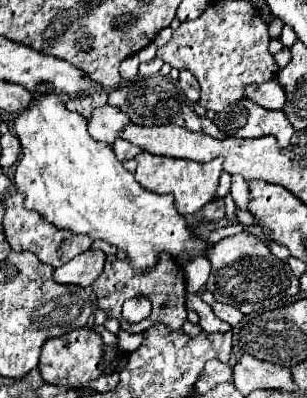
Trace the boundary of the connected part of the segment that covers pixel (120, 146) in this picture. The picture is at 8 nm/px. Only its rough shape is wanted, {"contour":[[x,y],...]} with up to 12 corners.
{"contour":[[118,139],[112,149],[120,161],[134,159],[142,149]]}

